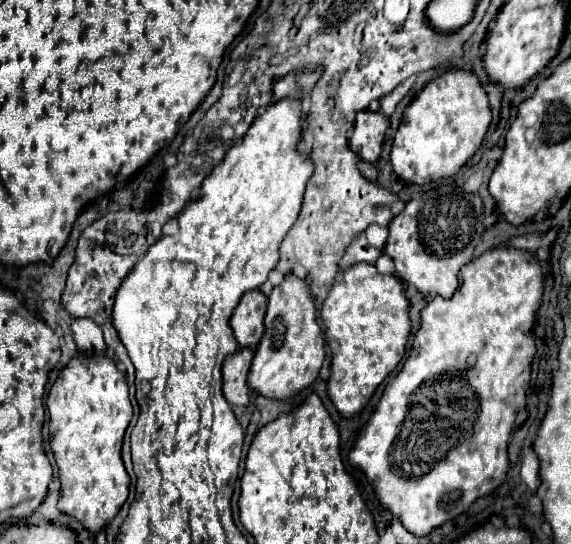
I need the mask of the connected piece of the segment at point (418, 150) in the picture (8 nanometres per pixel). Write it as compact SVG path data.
M446 70L440 78L428 82L404 110L390 154L394 172L410 184L454 176L480 148L490 120L488 94L478 76L468 70Z

